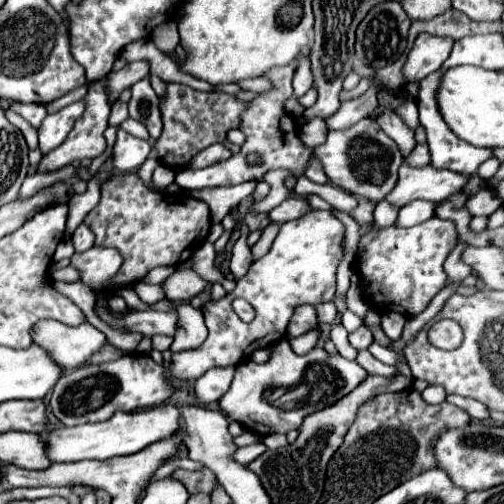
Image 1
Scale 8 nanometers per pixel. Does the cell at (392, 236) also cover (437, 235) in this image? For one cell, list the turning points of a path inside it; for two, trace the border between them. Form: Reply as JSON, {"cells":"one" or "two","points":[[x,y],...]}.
{"cells":"one","points":[[401,234],[410,238],[421,229]]}

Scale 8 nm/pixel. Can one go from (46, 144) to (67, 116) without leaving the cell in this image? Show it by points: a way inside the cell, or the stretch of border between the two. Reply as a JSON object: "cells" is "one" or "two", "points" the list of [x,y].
{"cells":"one","points":[[56,139]]}

